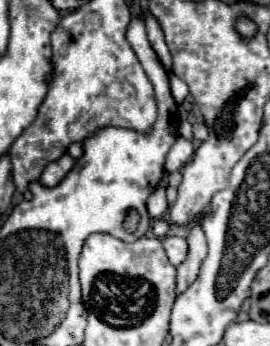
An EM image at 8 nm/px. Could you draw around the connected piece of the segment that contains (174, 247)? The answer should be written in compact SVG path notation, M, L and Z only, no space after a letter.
M168 236L168 238L162 238L162 244L164 244L164 250L166 250L170 262L174 266L180 266L180 262L184 262L184 258L188 254L188 242L186 242L186 238Z

